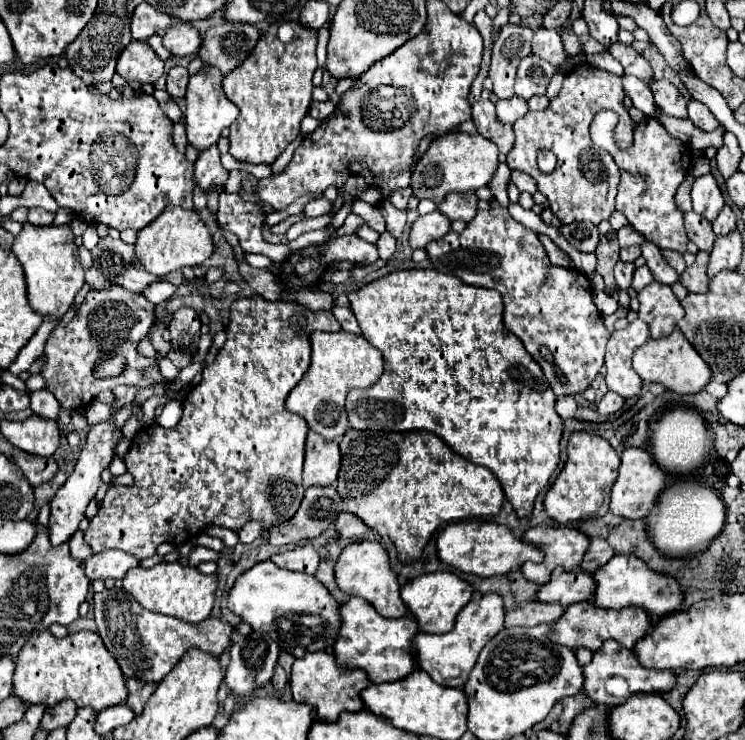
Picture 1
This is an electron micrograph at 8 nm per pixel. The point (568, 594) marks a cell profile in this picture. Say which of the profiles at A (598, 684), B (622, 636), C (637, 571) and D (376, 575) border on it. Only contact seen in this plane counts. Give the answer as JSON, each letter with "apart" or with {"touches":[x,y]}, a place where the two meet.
{"A":"apart","B":{"touches":[577,602]},"C":{"touches":[594,586]},"D":"apart"}

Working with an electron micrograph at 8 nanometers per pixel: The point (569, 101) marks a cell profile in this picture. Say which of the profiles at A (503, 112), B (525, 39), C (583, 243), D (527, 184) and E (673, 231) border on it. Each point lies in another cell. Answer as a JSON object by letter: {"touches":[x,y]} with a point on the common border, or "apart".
{"A":{"touches":[520,118]},"B":"apart","C":{"touches":[581,221]},"D":{"touches":[527,174]},"E":{"touches":[607,152]}}

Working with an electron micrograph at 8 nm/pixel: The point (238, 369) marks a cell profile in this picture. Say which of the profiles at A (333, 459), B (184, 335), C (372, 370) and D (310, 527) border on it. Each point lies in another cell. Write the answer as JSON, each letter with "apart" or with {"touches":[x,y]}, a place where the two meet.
{"A":{"touches":[303,460]},"B":"apart","C":{"touches":[303,375]},"D":{"touches":[292,516]}}

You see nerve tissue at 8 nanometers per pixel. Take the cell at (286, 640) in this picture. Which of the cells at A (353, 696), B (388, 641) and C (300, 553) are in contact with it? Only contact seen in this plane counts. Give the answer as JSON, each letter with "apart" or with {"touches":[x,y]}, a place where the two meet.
{"A":{"touches":[312,652]},"B":{"touches":[339,627]},"C":{"touches":[290,570]}}

